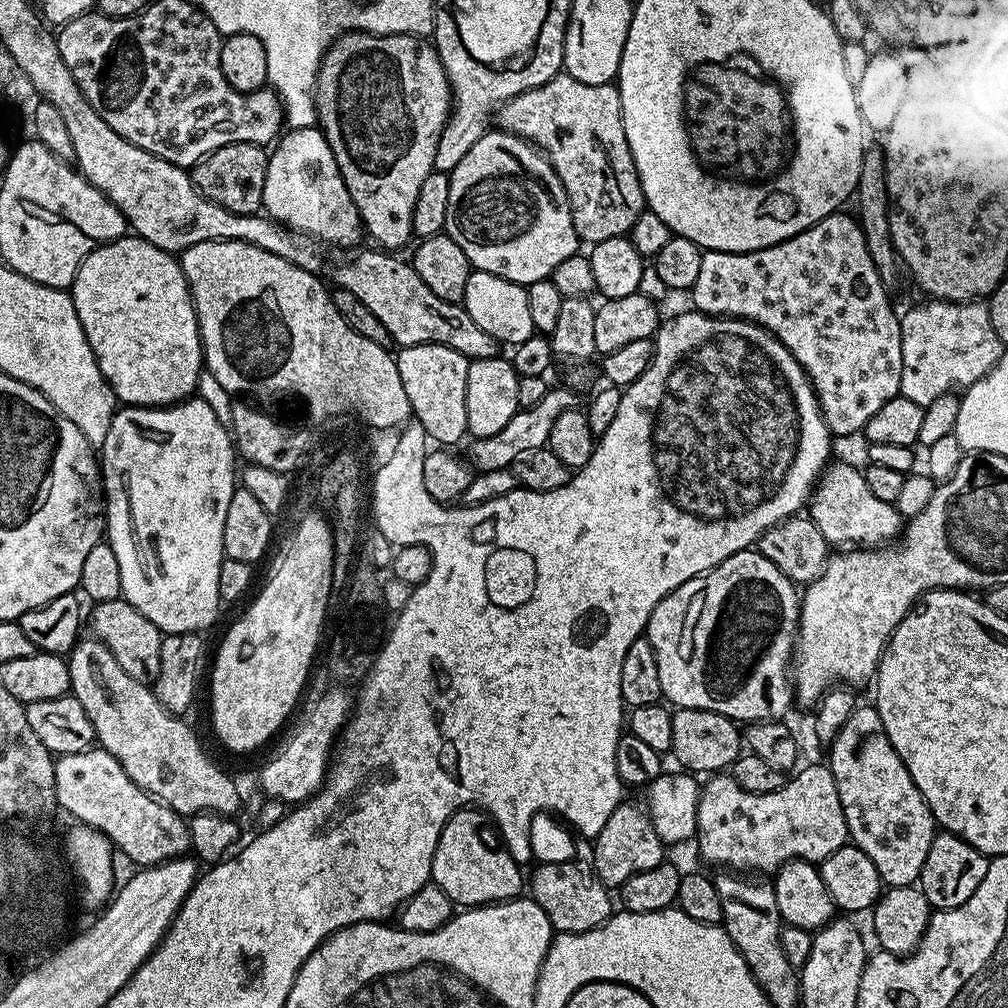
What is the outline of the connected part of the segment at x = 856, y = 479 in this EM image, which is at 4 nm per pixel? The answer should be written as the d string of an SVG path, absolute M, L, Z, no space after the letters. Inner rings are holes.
M829 463L810 497L810 519L830 546L863 546L865 549L887 545L902 531L902 519L895 503L887 504L866 486L863 471L852 464Z

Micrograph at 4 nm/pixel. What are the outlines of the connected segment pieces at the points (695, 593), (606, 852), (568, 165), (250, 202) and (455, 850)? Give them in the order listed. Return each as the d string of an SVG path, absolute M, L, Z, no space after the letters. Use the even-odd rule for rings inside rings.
M757 550L734 554L717 568L666 594L654 606L646 629L646 639L654 646L654 658L658 658L663 699L677 709L714 711L735 722L783 721L784 715L794 708L790 661L796 647L796 630L800 627L800 598L797 585Z
M621 802L606 818L606 826L591 841L592 861L590 867L596 877L608 887L609 890L619 889L634 874L642 874L646 870L654 870L654 866L665 863L666 846L658 838L647 811L636 804Z
M561 74L534 90L526 90L504 101L498 109L498 120L499 116L499 127L503 131L512 132L529 144L536 145L548 157L566 190L574 218L574 230L585 245L591 246L606 242L606 238L628 236L631 233L634 222L638 222L638 214L645 211L646 205L634 158L626 142L620 90L615 83L583 84L578 82L578 78Z
M227 144L202 157L190 169L196 189L210 202L234 214L255 216L262 208L262 186L266 182L268 152L259 144Z
M462 808L454 813L444 824L442 834L438 838L438 846L434 850L432 859L431 883L436 884L452 899L453 905L461 909L481 908L484 904L502 904L505 900L515 900L525 891L526 876L522 873L521 865L508 852L500 833L496 831L496 825L492 823L487 812L481 812L478 808Z

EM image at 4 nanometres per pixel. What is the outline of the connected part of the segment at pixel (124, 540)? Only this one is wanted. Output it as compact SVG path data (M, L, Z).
M189 398L181 400L179 404L165 406L162 408L138 408L135 406L124 406L117 411L116 417L110 422L110 434L106 434L106 442L99 445L98 448L98 463L102 469L102 479L104 481L104 498L106 501L106 540L111 544L114 554L118 558L118 570L122 570L122 596L128 603L133 604L139 612L146 618L150 618L150 622L154 622L154 626L158 626L161 633L167 634L170 632L200 632L208 628L216 620L216 615L222 609L222 601L218 594L218 570L222 566L222 562L226 559L224 555L224 523L226 522L226 509L230 507L230 498L236 492L238 487L238 453L232 443L232 437L229 429L222 421L216 417L216 412L204 400L196 400L197 398Z

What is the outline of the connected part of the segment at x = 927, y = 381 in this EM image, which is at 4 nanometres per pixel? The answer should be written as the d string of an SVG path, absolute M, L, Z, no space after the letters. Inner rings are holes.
M930 300L924 303L928 304L914 306L900 316L902 373L899 388L901 396L927 407L940 395L956 390L958 386L967 388L984 377L997 364L1004 345L990 323L989 308L985 301Z

